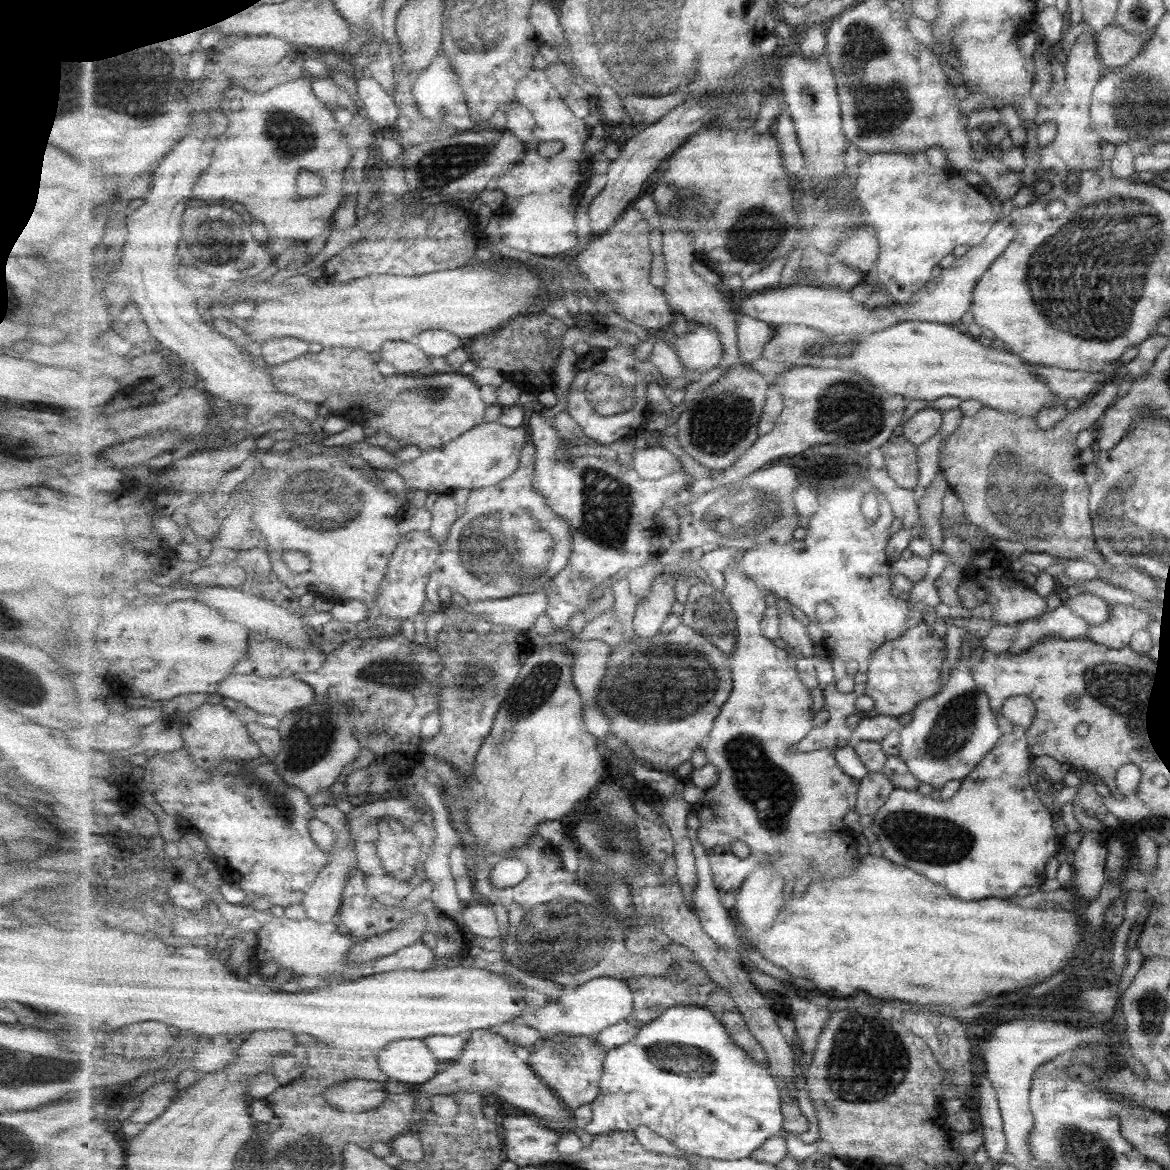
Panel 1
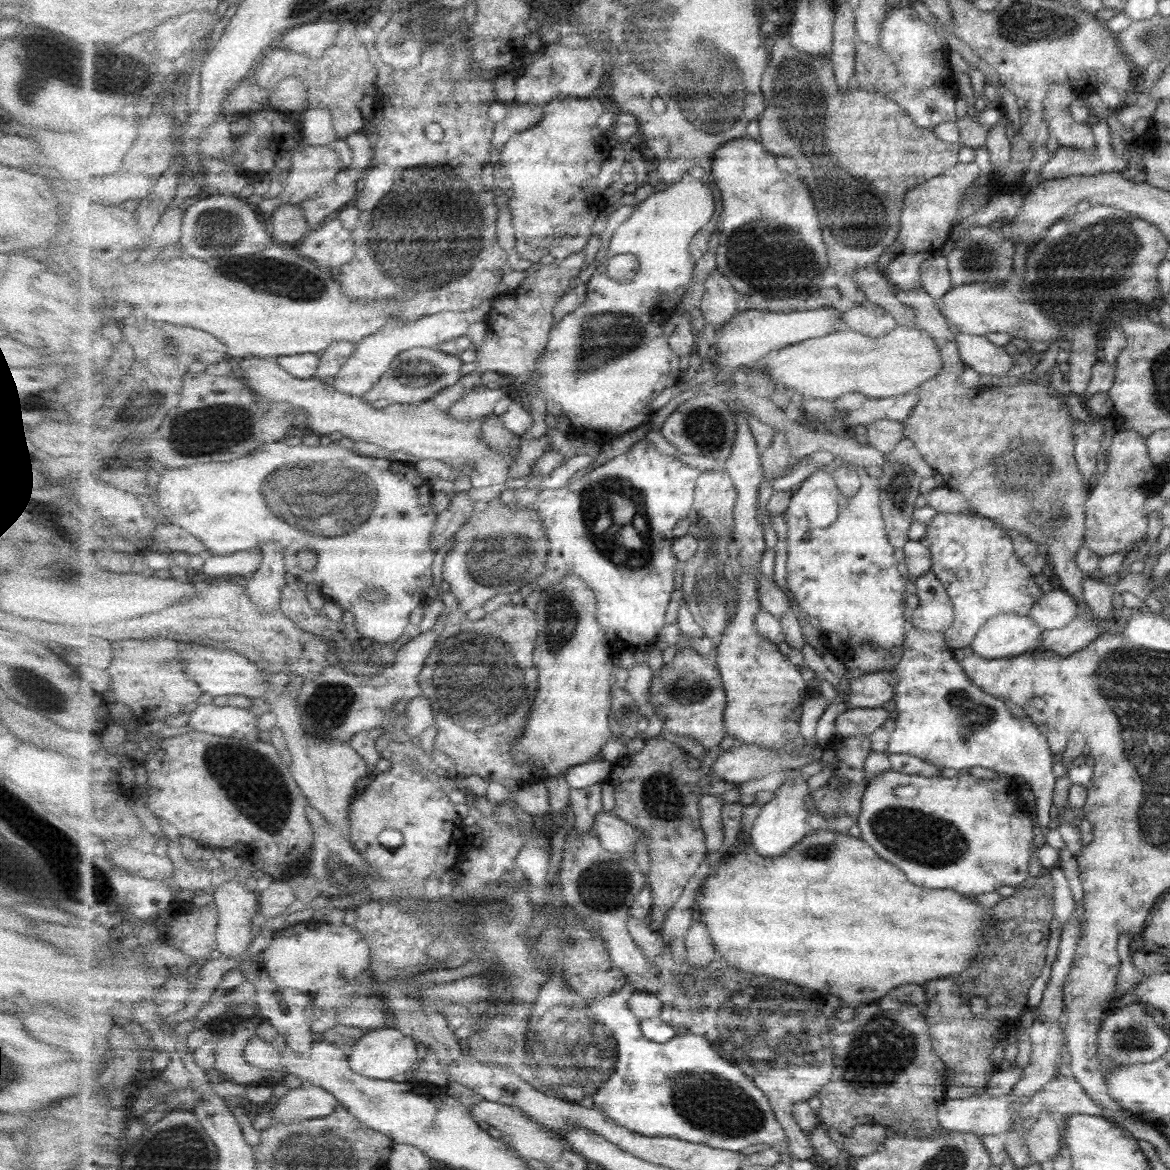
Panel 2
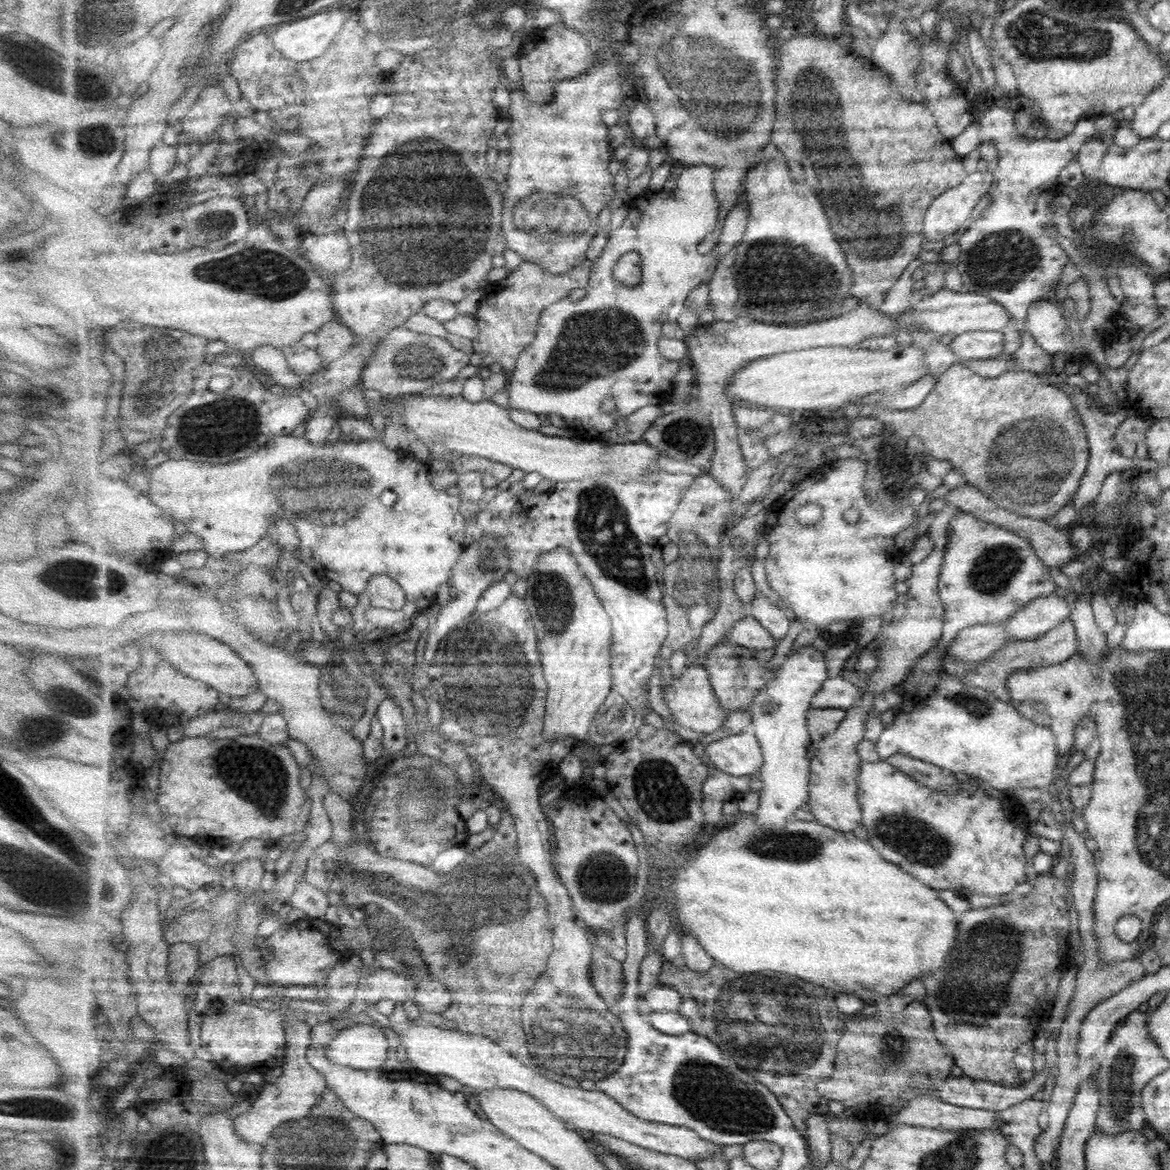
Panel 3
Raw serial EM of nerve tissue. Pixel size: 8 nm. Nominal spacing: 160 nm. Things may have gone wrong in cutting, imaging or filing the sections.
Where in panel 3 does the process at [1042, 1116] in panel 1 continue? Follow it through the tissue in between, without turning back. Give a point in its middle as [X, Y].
[1124, 1169]

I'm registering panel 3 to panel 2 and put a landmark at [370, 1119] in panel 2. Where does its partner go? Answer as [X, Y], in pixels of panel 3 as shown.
[361, 1107]

